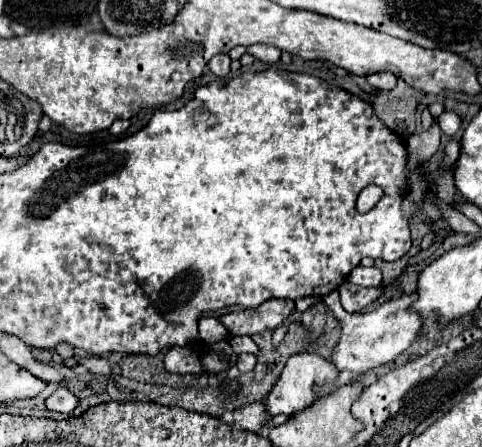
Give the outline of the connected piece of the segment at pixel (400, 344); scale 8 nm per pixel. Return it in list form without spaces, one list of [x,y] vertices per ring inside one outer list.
[[[329,294],[323,298],[323,302],[331,308],[331,312],[337,316],[343,332],[339,342],[333,346],[331,350],[331,362],[335,364],[335,368],[339,370],[339,376],[335,382],[331,384],[323,384],[323,386],[315,386],[315,394],[317,398],[329,396],[333,394],[337,388],[355,382],[359,376],[363,376],[365,372],[389,364],[393,362],[403,350],[407,350],[411,346],[411,342],[417,336],[417,316],[413,316],[413,312],[409,312],[409,304],[413,302],[413,294],[411,296],[399,296],[393,298],[389,302],[385,302],[383,306],[375,308],[373,312],[357,312],[357,314],[349,314],[341,308],[341,302],[337,300],[337,294]]]

